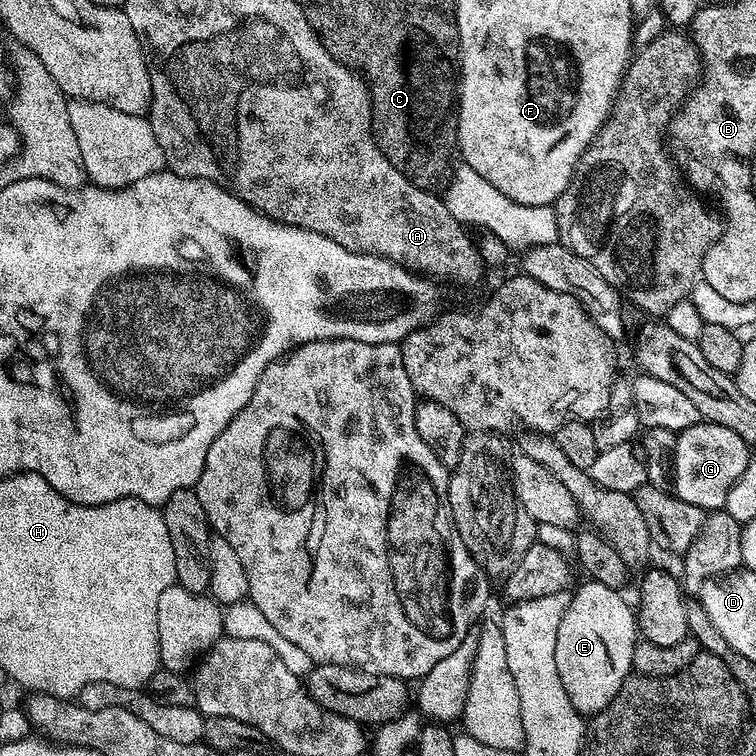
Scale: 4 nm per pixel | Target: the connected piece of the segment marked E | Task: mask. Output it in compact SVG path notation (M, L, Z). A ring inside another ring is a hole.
M588 580L580 589L572 592L570 606L566 606L566 614L562 614L562 622L558 626L558 642L554 646L558 678L562 678L562 686L566 686L566 694L572 699L572 705L585 718L606 710L606 706L614 702L622 682L633 671L634 646L638 642L636 613L633 605L627 604L620 595L617 589L602 586L596 580Z

